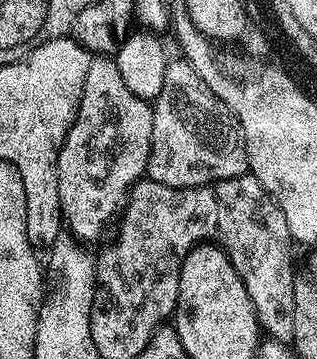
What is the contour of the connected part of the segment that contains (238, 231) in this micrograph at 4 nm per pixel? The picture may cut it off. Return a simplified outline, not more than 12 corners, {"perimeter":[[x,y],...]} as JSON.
{"perimeter":[[250,172],[184,190],[140,180],[123,270],[222,246],[260,327],[294,343],[293,239]]}

